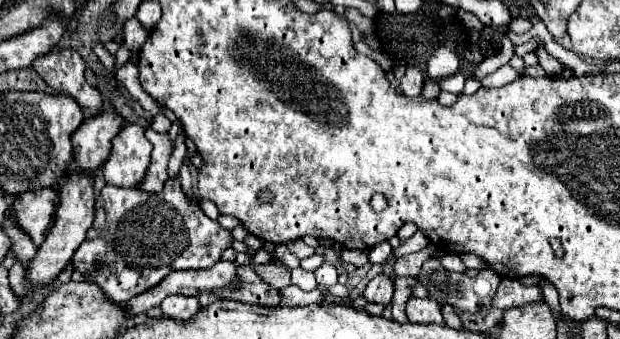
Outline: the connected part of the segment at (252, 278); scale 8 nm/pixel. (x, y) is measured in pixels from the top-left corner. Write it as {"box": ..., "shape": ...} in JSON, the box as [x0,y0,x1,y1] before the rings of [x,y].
{"box":[225,267,279,305],"shape":[[[241,267],[241,279],[245,285],[237,289],[237,293],[229,293],[225,299],[241,301],[241,303],[255,303],[255,305],[277,305],[279,303],[279,293],[271,285],[263,283],[261,277],[251,269],[251,267]]]}

